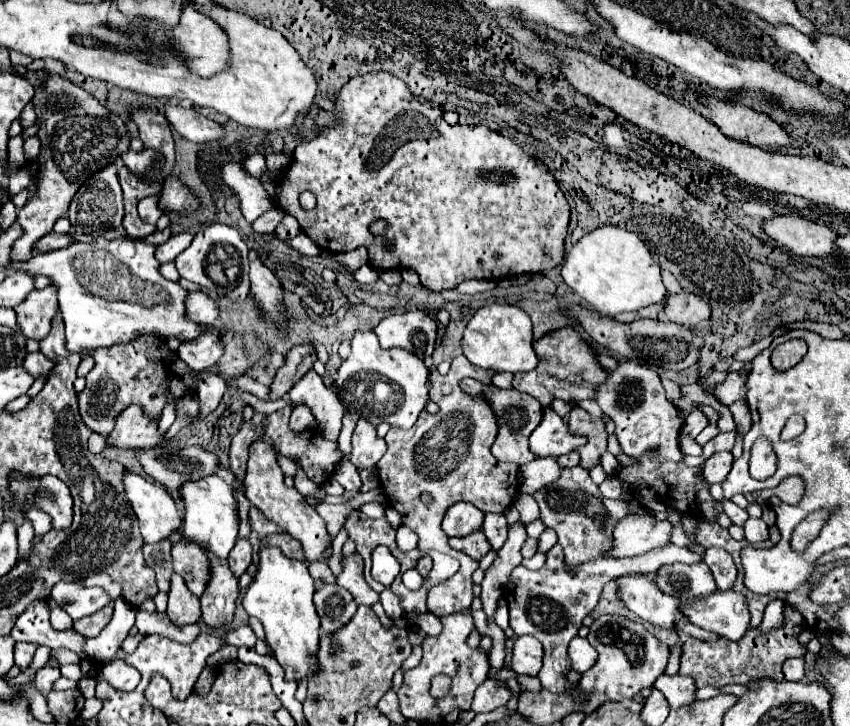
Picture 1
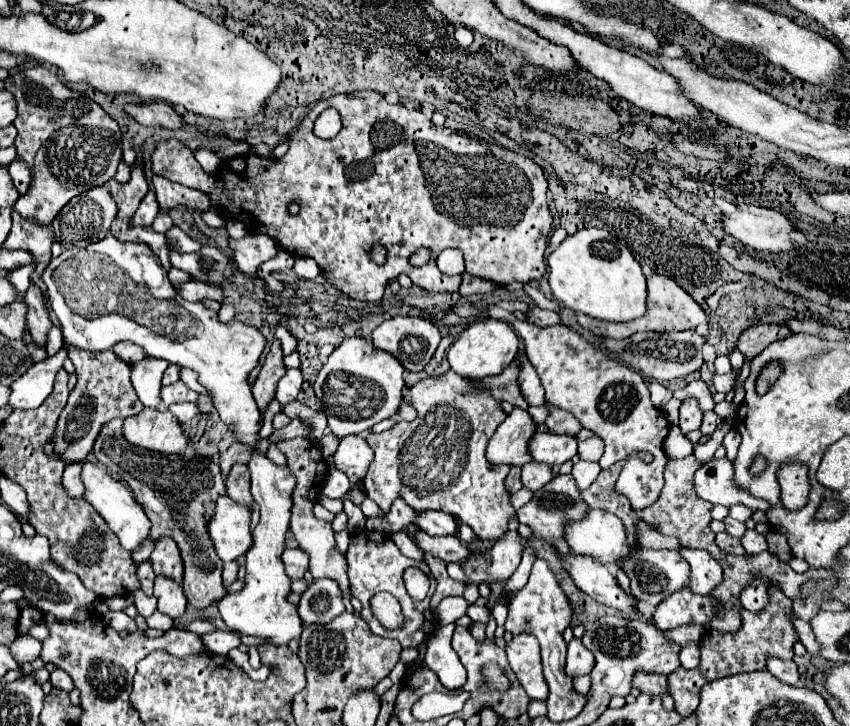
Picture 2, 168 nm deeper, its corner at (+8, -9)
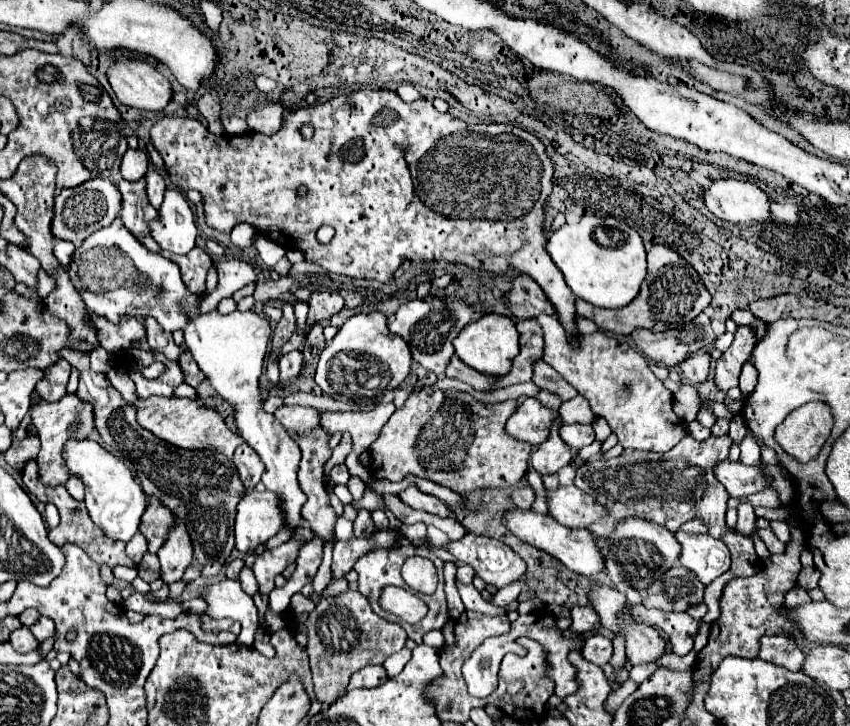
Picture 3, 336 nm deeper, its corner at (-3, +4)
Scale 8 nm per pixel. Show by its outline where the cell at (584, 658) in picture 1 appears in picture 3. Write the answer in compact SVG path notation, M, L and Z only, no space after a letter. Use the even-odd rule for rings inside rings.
M595 635L595 637L589 637L585 641L581 653L583 653L583 657L587 661L603 667L603 665L609 663L609 659L613 655L613 643L607 637L603 637L603 635Z

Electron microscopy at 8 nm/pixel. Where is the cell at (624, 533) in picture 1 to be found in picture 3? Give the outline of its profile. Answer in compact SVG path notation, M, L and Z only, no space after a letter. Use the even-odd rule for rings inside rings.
M575 485L545 491L545 497L549 515L567 527L587 527L607 515L589 493L577 489Z

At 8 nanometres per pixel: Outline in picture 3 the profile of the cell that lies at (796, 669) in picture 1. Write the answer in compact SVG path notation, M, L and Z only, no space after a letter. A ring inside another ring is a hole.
M785 635L761 637L757 657L767 663L773 663L777 667L789 669L789 671L799 671L799 667L803 663L803 651L795 645L793 639L789 639Z

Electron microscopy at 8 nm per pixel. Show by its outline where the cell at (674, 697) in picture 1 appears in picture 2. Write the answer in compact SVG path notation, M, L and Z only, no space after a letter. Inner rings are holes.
M640 674L636 676L634 680L634 688L638 688L642 694L650 694L650 696L664 696L664 694L670 694L670 688L668 688L668 680L666 676L660 676L660 674Z

